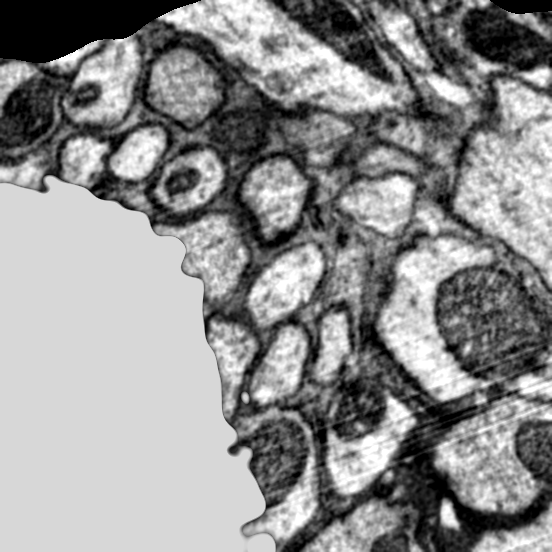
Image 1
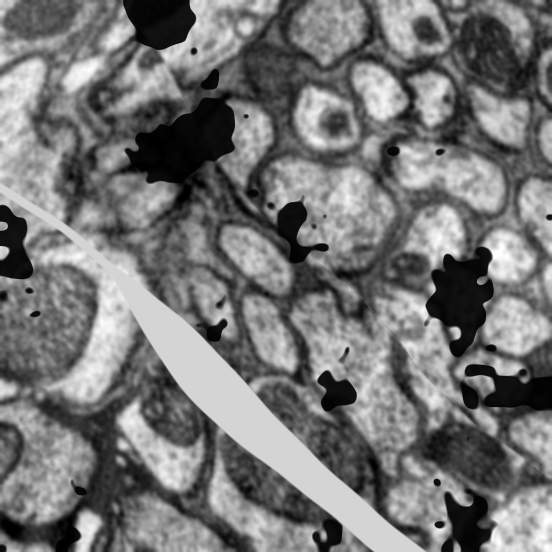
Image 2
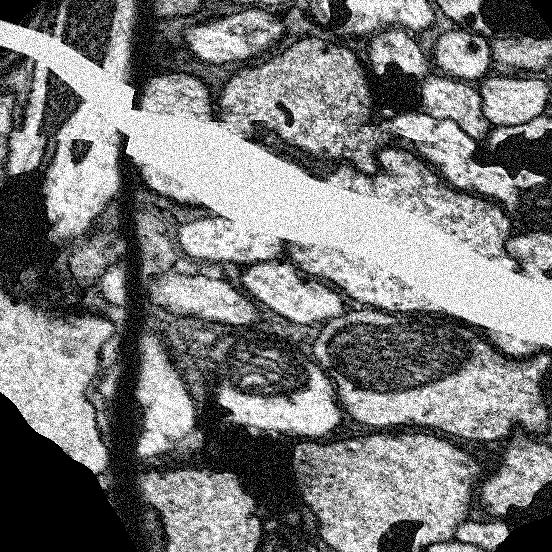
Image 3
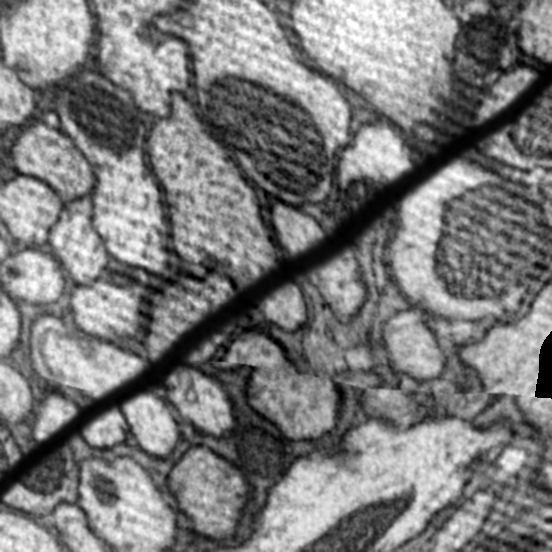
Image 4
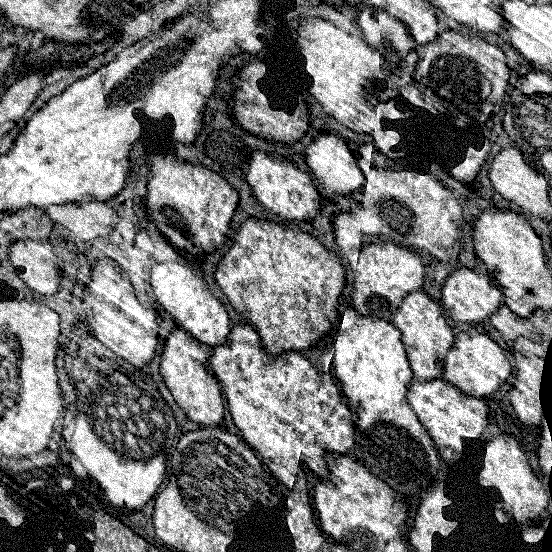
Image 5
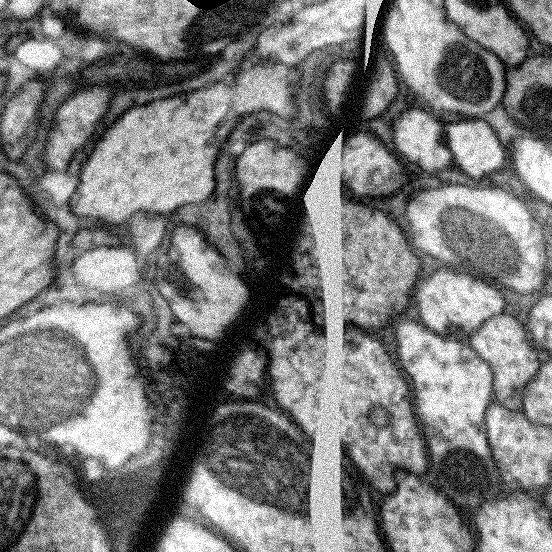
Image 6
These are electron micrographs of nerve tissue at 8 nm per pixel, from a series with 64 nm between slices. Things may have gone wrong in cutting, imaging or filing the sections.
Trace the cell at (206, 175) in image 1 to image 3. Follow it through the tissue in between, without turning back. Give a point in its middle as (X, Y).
(225, 40)

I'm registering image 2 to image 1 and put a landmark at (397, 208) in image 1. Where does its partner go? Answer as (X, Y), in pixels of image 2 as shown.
(143, 194)

